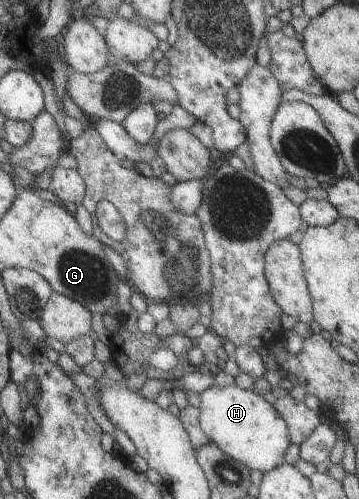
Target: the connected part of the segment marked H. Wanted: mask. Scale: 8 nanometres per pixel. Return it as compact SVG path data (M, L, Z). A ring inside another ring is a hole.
M234 384L210 385L199 394L198 426L226 456L241 462L248 470L261 473L283 462L284 451L289 445L288 431L274 407L262 396Z

